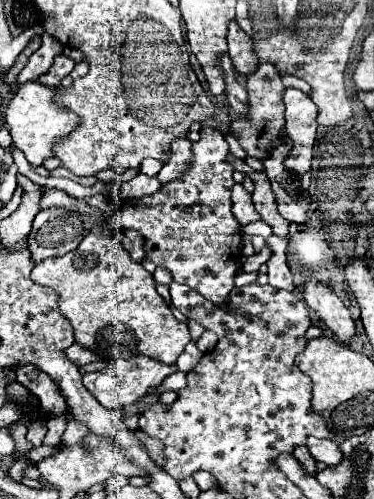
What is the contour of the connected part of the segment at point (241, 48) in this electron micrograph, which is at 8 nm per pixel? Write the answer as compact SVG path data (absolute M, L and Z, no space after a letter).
M233 21L229 25L229 55L233 61L235 71L239 71L241 75L251 75L259 69L259 59L255 55L255 47L253 47L253 39L245 35L245 31Z

